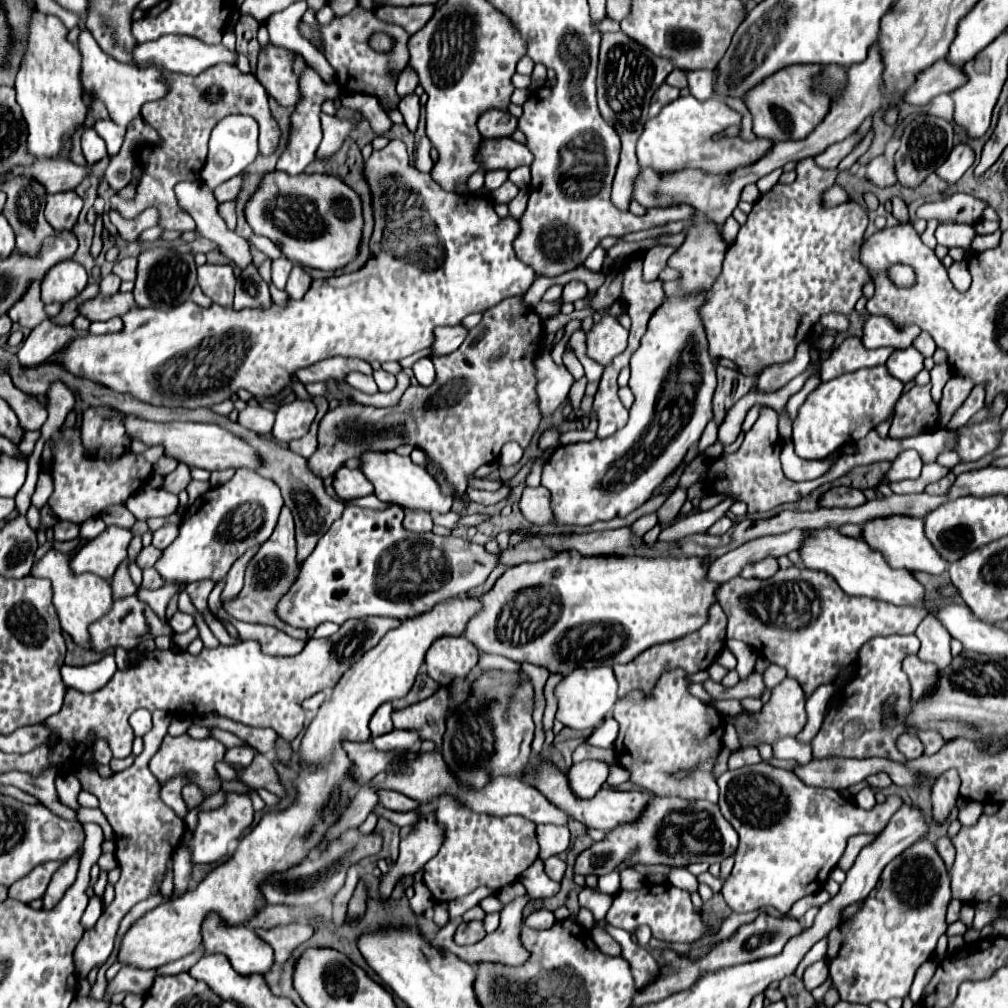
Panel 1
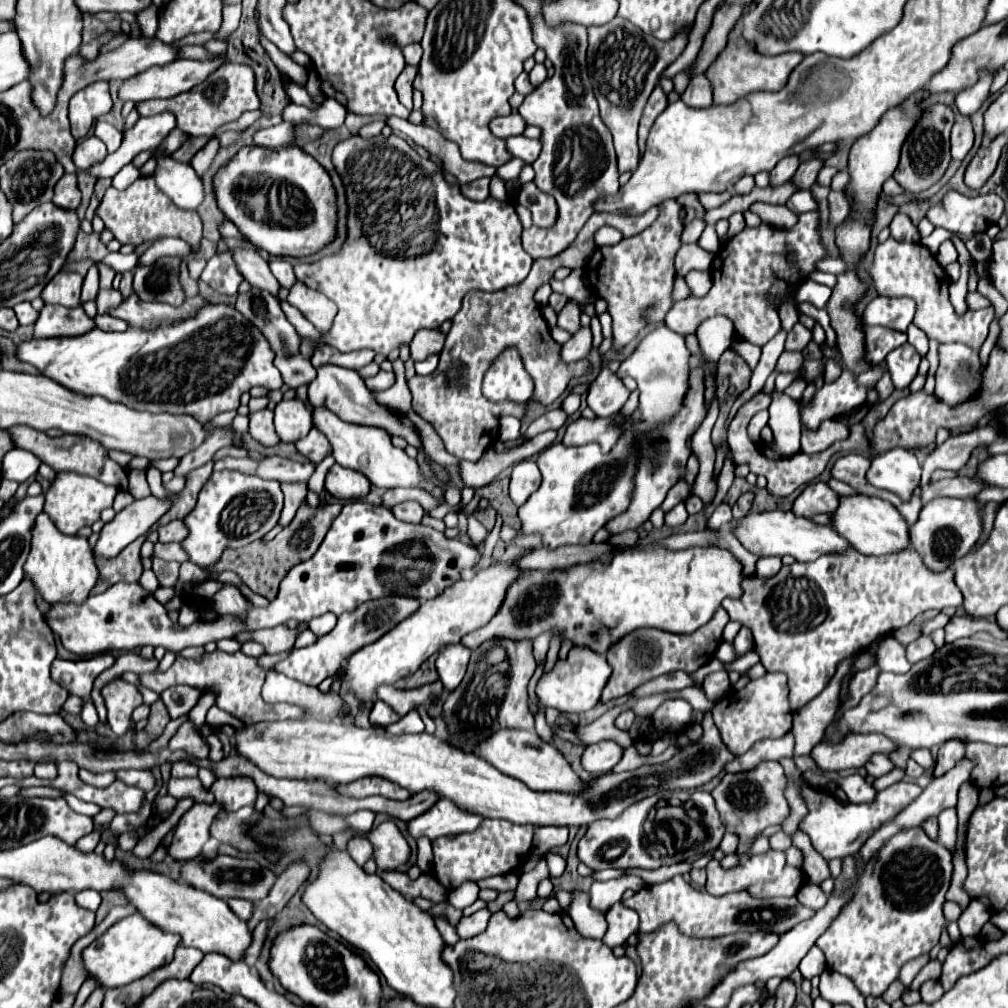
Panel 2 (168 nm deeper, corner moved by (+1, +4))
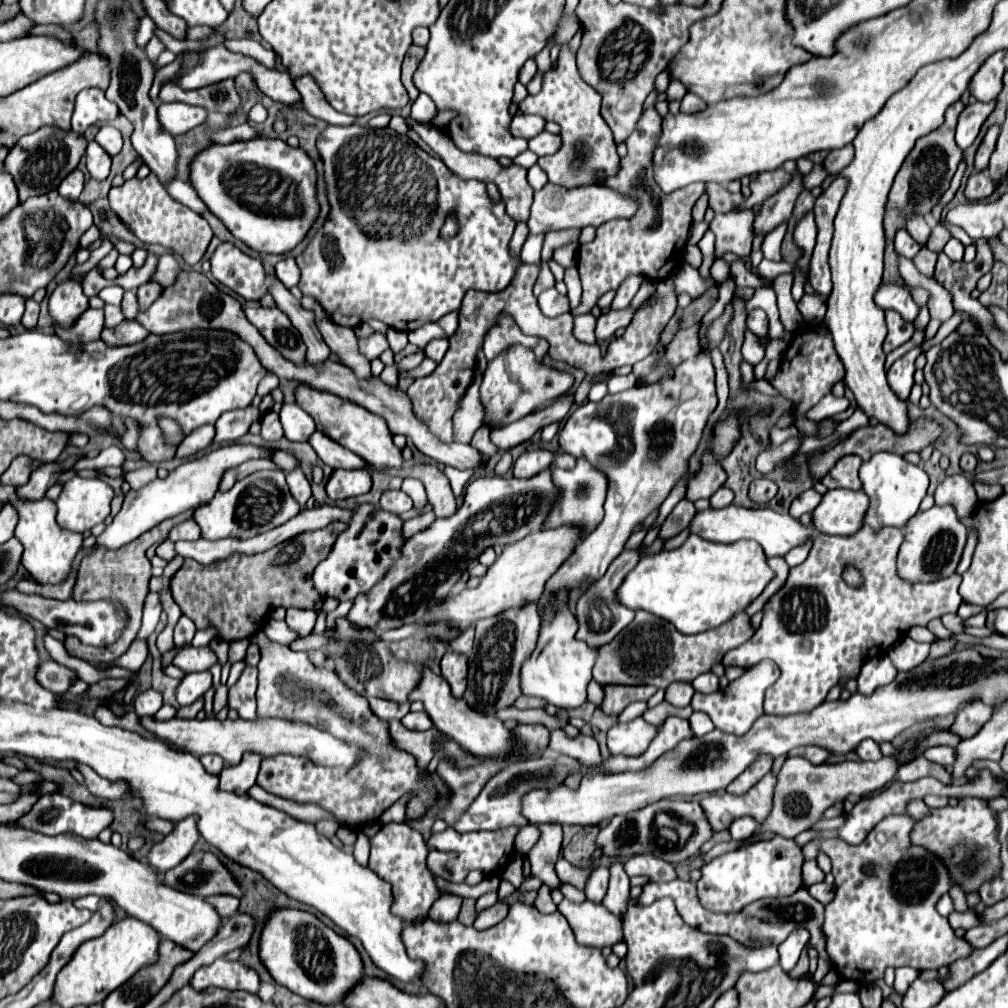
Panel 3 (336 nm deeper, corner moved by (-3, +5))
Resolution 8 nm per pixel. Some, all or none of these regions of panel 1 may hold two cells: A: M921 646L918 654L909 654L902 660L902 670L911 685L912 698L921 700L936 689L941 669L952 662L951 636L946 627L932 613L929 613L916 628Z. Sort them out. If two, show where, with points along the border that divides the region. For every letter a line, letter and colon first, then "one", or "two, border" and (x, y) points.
A: two, border (916, 655), (924, 661), (933, 663), (940, 670)

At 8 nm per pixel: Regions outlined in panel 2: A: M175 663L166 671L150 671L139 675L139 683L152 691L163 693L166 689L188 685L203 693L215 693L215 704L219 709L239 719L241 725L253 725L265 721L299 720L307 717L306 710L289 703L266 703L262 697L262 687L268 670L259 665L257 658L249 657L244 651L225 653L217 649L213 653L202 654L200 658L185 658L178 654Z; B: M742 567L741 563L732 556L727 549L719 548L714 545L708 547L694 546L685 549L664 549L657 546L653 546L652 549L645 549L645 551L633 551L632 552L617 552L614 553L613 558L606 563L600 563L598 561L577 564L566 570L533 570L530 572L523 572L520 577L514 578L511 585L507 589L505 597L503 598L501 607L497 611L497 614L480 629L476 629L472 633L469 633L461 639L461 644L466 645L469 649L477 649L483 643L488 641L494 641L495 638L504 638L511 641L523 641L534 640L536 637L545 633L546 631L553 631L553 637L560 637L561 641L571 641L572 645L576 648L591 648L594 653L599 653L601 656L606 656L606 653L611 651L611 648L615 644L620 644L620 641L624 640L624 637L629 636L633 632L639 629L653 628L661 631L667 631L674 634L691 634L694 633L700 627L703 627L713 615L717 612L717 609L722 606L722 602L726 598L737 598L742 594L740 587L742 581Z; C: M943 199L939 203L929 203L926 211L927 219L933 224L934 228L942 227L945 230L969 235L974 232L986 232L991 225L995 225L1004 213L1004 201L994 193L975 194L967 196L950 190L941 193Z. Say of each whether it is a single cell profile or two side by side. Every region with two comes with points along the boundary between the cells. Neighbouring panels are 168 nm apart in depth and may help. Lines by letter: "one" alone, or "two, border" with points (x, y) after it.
A: one
B: one
C: one

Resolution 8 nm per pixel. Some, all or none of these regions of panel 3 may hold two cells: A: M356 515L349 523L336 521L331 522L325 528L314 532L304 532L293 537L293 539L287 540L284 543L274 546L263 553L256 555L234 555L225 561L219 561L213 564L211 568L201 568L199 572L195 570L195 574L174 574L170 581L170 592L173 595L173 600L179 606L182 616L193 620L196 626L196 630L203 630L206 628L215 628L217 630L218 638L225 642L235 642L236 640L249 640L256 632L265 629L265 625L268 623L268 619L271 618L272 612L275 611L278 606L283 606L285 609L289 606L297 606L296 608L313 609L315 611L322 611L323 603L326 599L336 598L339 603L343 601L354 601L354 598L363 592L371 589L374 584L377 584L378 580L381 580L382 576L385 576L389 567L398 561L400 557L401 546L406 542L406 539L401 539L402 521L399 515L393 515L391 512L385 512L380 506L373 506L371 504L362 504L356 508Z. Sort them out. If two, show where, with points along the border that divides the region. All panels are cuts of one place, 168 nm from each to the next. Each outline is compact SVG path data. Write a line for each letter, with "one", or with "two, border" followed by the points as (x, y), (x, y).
A: two, border (348, 523), (346, 528), (336, 538), (326, 557), (312, 571), (313, 586), (326, 598)

